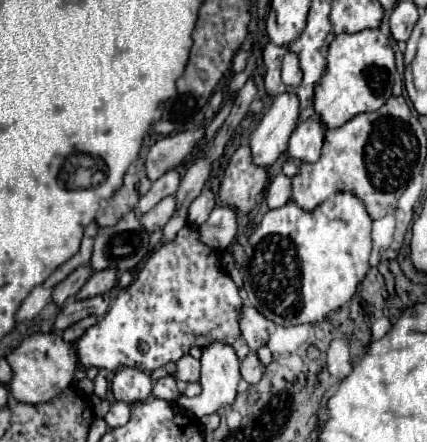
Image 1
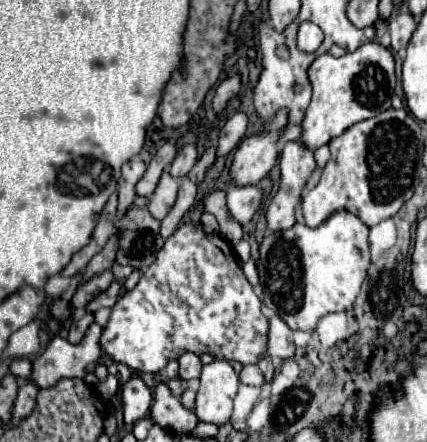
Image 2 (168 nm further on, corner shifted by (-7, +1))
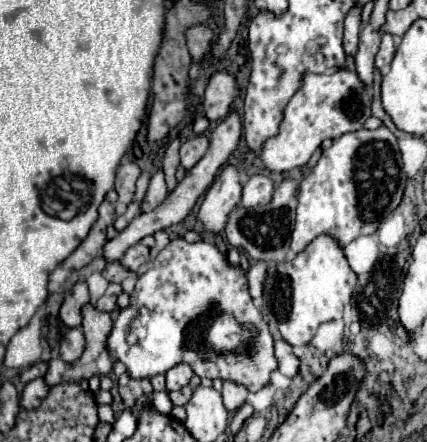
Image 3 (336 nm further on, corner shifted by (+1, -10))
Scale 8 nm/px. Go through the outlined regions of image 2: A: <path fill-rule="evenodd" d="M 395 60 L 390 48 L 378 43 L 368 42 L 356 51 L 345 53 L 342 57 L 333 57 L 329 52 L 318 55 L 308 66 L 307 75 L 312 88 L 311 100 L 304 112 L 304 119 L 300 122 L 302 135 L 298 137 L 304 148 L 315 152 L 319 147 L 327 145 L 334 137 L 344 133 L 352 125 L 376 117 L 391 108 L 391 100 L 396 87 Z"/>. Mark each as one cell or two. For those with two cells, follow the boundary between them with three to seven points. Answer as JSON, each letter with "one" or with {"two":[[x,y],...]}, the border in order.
{"A":"one"}

